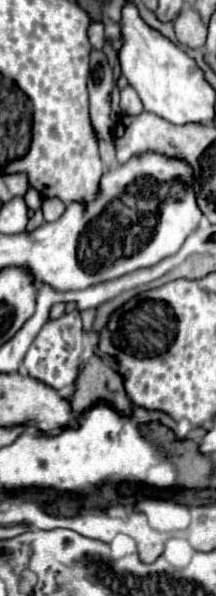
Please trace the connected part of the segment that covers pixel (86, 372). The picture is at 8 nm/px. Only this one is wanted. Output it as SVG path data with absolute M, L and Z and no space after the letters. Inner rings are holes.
M94 355L76 377L70 407L74 415L78 415L98 399L106 399L122 415L132 413L132 401L126 397L122 377L118 375L114 363Z

